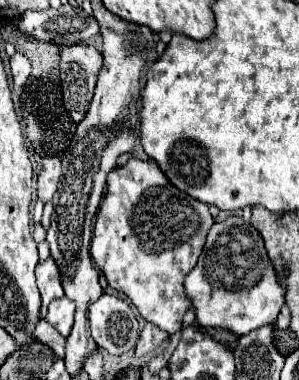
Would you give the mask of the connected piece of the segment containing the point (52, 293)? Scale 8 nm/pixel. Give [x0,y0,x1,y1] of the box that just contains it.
[36,258,64,318]

